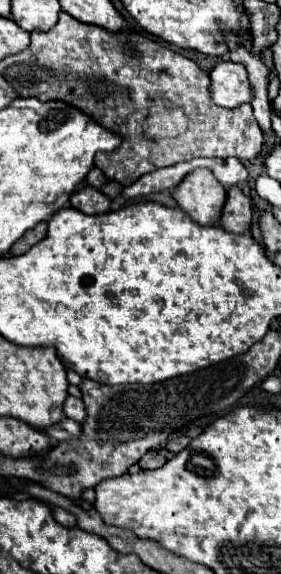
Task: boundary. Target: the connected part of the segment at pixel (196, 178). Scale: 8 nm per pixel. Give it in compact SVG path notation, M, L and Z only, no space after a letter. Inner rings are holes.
M192 170L172 190L172 198L198 224L212 226L218 224L218 216L226 200L226 188L210 170Z

